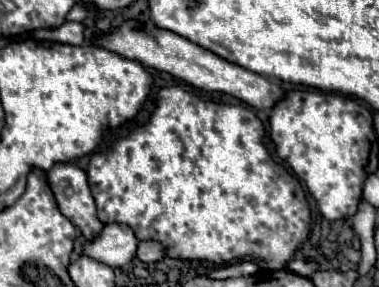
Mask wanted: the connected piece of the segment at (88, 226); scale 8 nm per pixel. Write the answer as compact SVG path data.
M55 164L47 174L55 202L65 218L81 228L87 240L95 238L103 224L95 214L95 200L91 196L87 176L75 164Z

